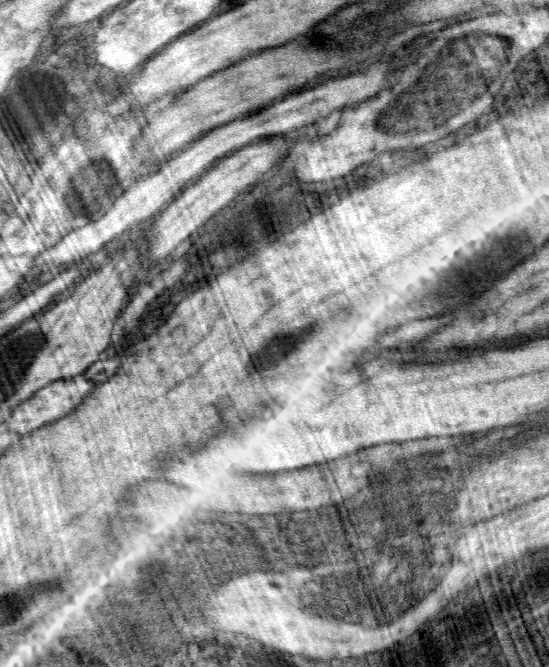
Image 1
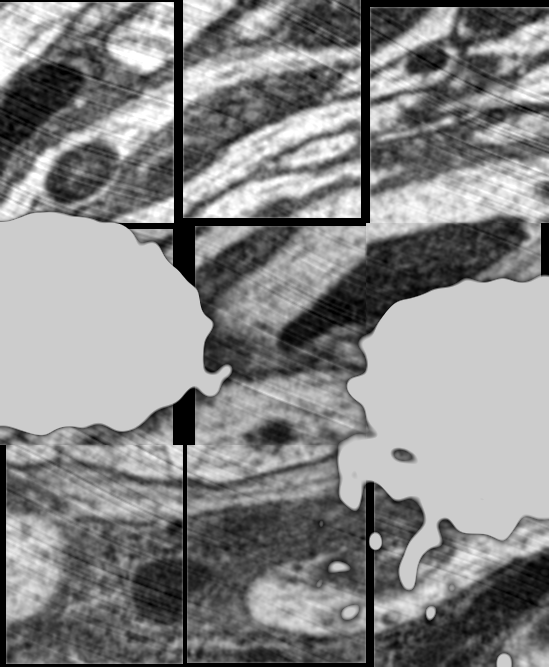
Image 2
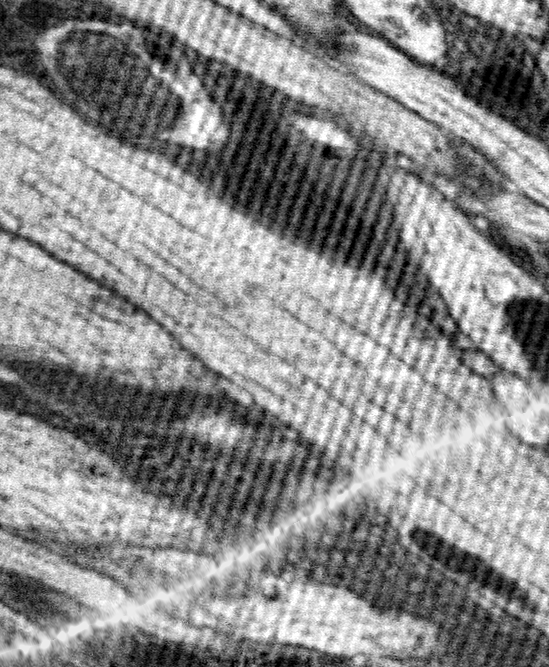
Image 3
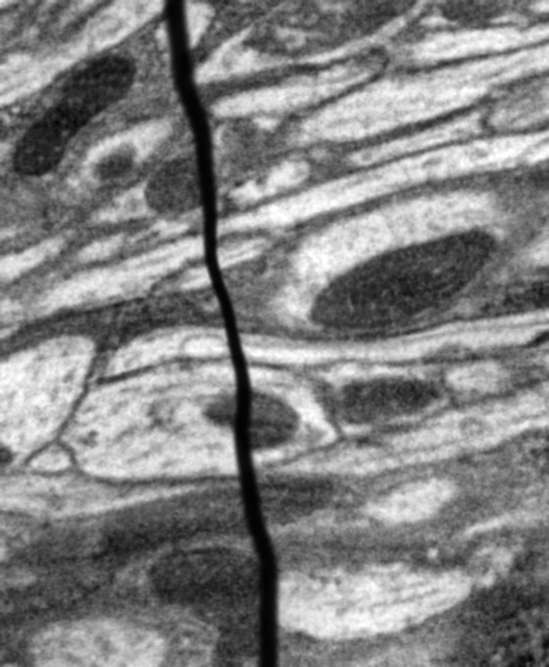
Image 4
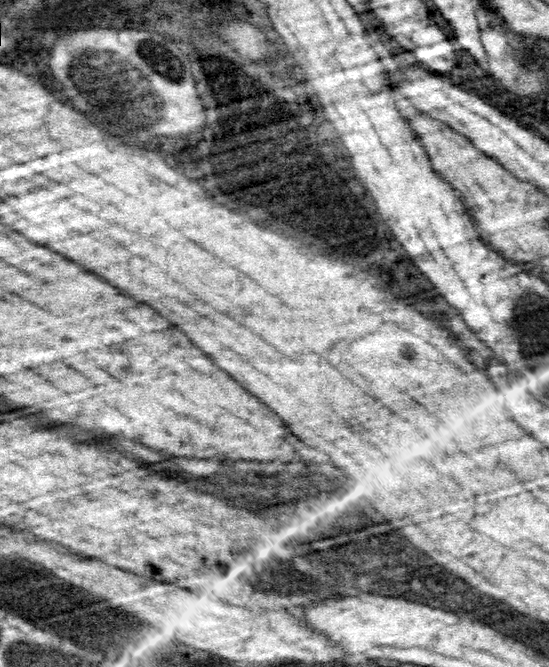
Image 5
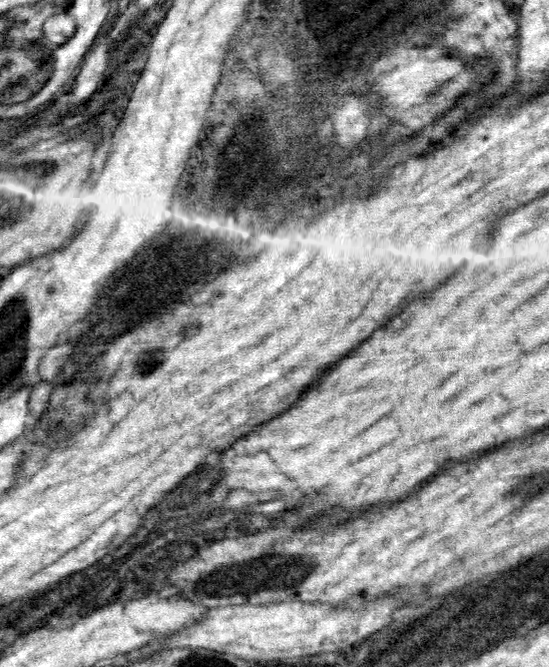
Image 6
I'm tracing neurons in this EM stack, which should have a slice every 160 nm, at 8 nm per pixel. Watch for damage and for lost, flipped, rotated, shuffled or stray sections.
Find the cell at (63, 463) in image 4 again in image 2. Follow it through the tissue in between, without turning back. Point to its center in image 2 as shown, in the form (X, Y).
(33, 448)

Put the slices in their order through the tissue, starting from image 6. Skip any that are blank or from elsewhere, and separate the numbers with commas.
6, 5, 3, 1, 2, 4

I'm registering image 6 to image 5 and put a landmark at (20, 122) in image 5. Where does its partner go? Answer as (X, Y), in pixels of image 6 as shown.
(524, 130)

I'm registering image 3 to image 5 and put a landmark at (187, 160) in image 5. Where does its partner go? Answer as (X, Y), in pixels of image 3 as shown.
(190, 160)

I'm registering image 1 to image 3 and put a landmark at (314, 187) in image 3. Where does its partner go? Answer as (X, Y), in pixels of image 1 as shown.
(231, 197)

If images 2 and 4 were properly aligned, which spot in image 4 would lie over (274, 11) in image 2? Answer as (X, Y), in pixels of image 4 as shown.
(241, 16)

